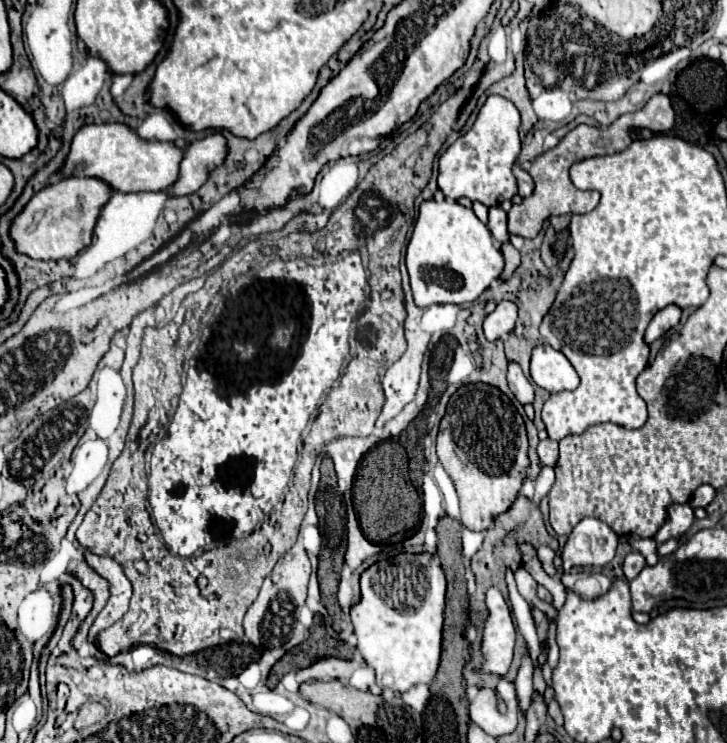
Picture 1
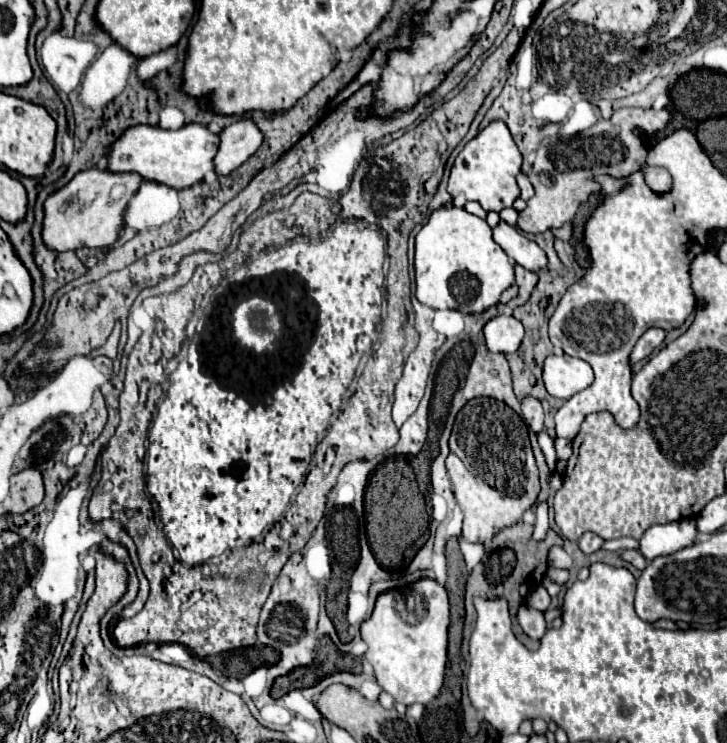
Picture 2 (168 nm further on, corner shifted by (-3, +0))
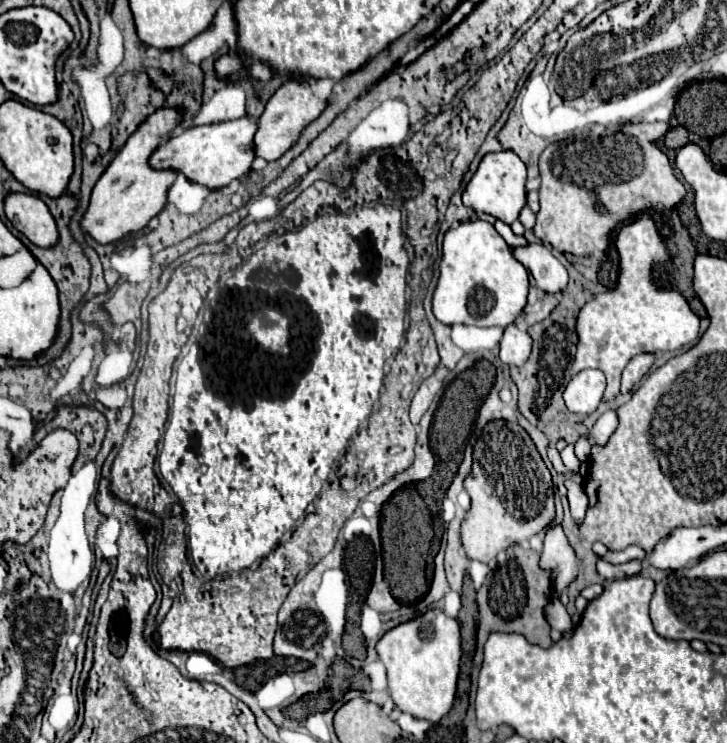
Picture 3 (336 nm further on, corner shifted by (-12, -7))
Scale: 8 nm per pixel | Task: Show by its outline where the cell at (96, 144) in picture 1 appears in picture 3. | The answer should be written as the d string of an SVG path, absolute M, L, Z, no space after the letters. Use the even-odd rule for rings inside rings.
M240 117L234 121L222 121L212 125L198 125L170 137L162 143L150 157L150 165L156 169L174 169L184 173L190 181L200 183L210 189L220 189L230 185L234 179L244 177L254 161L252 137L258 129L258 121L252 117Z

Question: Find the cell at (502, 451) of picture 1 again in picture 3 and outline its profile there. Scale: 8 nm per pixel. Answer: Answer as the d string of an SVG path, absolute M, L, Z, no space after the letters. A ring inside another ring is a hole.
M490 421L484 427L484 433L474 447L474 465L472 465L472 473L464 481L464 487L466 487L468 495L472 497L472 507L462 523L462 537L460 537L462 549L468 555L468 559L490 563L492 559L496 559L496 555L500 551L508 549L510 545L524 543L532 535L540 533L542 529L548 529L556 517L552 475L550 475L548 467L544 465L534 441L516 423Z

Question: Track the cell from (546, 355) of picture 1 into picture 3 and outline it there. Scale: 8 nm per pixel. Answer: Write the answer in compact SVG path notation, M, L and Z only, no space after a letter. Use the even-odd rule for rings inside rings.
M584 369L574 375L564 391L566 407L580 415L590 415L598 409L604 395L606 377L598 369Z

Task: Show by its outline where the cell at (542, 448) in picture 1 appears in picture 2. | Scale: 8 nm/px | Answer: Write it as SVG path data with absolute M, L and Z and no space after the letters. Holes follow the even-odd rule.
M555 438L555 452L557 460L567 460L571 456L571 442L565 438Z

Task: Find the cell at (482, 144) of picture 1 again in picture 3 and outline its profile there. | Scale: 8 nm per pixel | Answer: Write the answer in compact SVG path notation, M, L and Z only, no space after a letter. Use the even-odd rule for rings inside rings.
M512 151L488 153L478 165L478 171L466 185L462 193L462 201L466 207L474 209L476 213L490 213L504 223L514 223L520 217L522 207L526 205L526 165L522 159Z

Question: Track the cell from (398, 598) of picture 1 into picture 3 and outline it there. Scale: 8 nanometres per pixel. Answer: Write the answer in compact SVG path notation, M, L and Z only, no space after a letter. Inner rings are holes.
M432 609L426 615L388 631L378 641L376 649L388 671L390 695L400 711L430 723L438 723L452 709L462 657L460 627L456 619Z

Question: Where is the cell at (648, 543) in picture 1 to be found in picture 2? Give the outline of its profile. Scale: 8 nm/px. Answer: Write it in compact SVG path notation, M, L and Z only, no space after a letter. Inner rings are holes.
M683 518L671 524L657 524L643 534L639 552L647 560L653 560L657 556L669 556L691 546L695 536L697 536L697 530L695 530L693 518Z

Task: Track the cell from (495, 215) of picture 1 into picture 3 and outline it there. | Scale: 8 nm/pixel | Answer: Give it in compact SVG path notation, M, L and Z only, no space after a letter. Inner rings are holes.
M530 243L514 249L514 257L530 271L536 285L546 293L560 293L568 285L568 271L564 265L542 245Z

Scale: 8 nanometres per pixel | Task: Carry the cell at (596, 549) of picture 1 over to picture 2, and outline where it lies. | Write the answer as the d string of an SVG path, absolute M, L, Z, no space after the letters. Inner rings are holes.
M587 532L587 534L583 534L581 538L579 538L579 548L581 548L581 552L583 554L593 554L593 552L597 552L597 550L601 550L601 546L603 546L603 538L599 538L597 534L591 534L591 532Z

